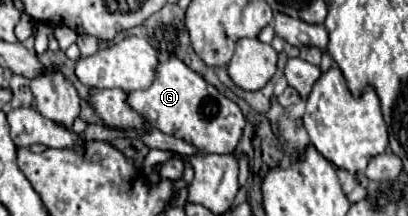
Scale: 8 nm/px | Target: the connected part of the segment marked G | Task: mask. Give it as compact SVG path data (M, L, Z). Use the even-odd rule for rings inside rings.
M169 58L157 66L157 78L147 90L131 92L127 98L129 106L145 116L163 134L183 138L207 154L233 154L241 132L245 128L245 116L241 108L219 94L215 86L193 72L183 60Z

